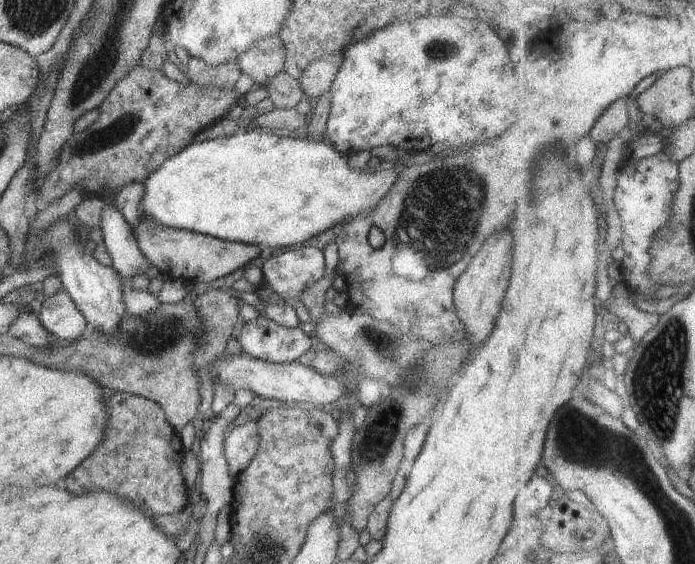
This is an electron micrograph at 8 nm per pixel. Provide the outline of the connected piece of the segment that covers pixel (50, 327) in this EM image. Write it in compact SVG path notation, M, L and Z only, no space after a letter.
M64 288L43 300L37 317L51 335L69 341L84 338L90 330L86 319Z

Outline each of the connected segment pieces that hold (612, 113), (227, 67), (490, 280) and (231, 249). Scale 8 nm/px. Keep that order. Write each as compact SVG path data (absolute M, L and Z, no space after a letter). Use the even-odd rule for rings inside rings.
M622 97L598 118L589 135L596 143L607 143L619 137L620 131L630 125L630 112L628 112L628 97Z
M190 56L187 66L186 76L190 82L199 87L230 89L232 91L242 73L234 61L210 66L202 62L200 58Z
M502 230L492 234L480 248L480 252L468 263L468 268L460 275L453 288L453 301L458 318L463 322L466 333L470 332L470 342L480 348L482 342L490 336L496 316L500 312L500 302L504 300L504 292L508 288L508 278L510 278L510 254L512 250L500 250L498 246L506 246L510 238L510 232ZM486 254L488 260L486 260Z
M141 216L138 226L132 230L142 254L165 277L180 278L180 280L197 280L197 282L214 282L232 274L244 264L259 256L262 248L246 243L235 243L211 237L202 233L168 228L158 224L152 216Z

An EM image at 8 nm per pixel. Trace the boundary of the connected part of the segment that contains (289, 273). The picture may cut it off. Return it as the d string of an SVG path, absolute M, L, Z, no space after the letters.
M315 247L284 250L280 256L271 257L264 262L263 283L283 299L291 300L302 296L311 283L324 276L323 251Z

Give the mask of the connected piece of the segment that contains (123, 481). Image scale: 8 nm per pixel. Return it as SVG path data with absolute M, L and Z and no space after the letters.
M106 392L103 400L108 415L103 437L95 448L68 476L69 488L76 494L106 491L113 497L130 499L134 508L146 515L173 515L179 513L188 504L189 490L180 471L185 453L182 438L173 430L159 404L140 395Z

